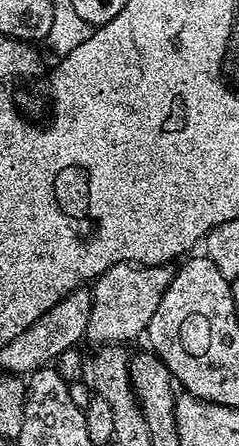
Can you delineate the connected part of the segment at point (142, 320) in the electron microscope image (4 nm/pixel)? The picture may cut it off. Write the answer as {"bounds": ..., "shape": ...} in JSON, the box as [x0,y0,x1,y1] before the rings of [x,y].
{"bounds":[85,261,175,347],"shape":[[[124,261],[118,265],[113,265],[109,268],[103,276],[98,277],[96,281],[92,282],[91,292],[93,298],[91,299],[91,319],[87,323],[87,331],[85,332],[86,338],[91,342],[94,341],[94,346],[100,347],[102,345],[116,345],[118,343],[130,343],[138,336],[139,338],[144,334],[145,329],[151,323],[151,315],[155,315],[155,307],[159,307],[159,299],[163,299],[163,291],[167,291],[167,287],[171,283],[175,269],[172,264],[166,265],[132,265],[130,261]]]}

